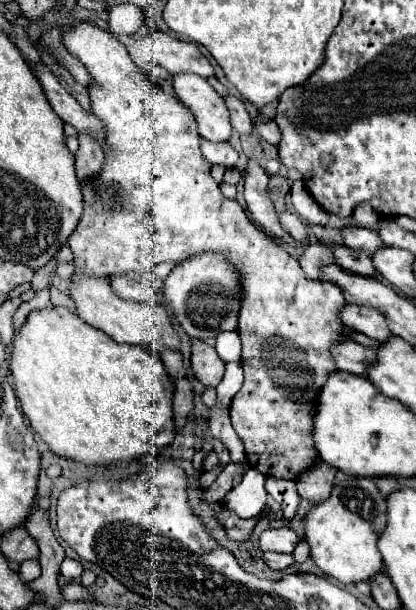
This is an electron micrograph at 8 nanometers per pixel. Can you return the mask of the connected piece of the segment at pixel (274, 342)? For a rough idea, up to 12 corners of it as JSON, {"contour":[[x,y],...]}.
{"contour":[[86,22],[112,156],[82,182],[72,278],[204,250],[244,290],[248,464],[298,480],[348,326],[334,282],[220,192],[192,112]]}

